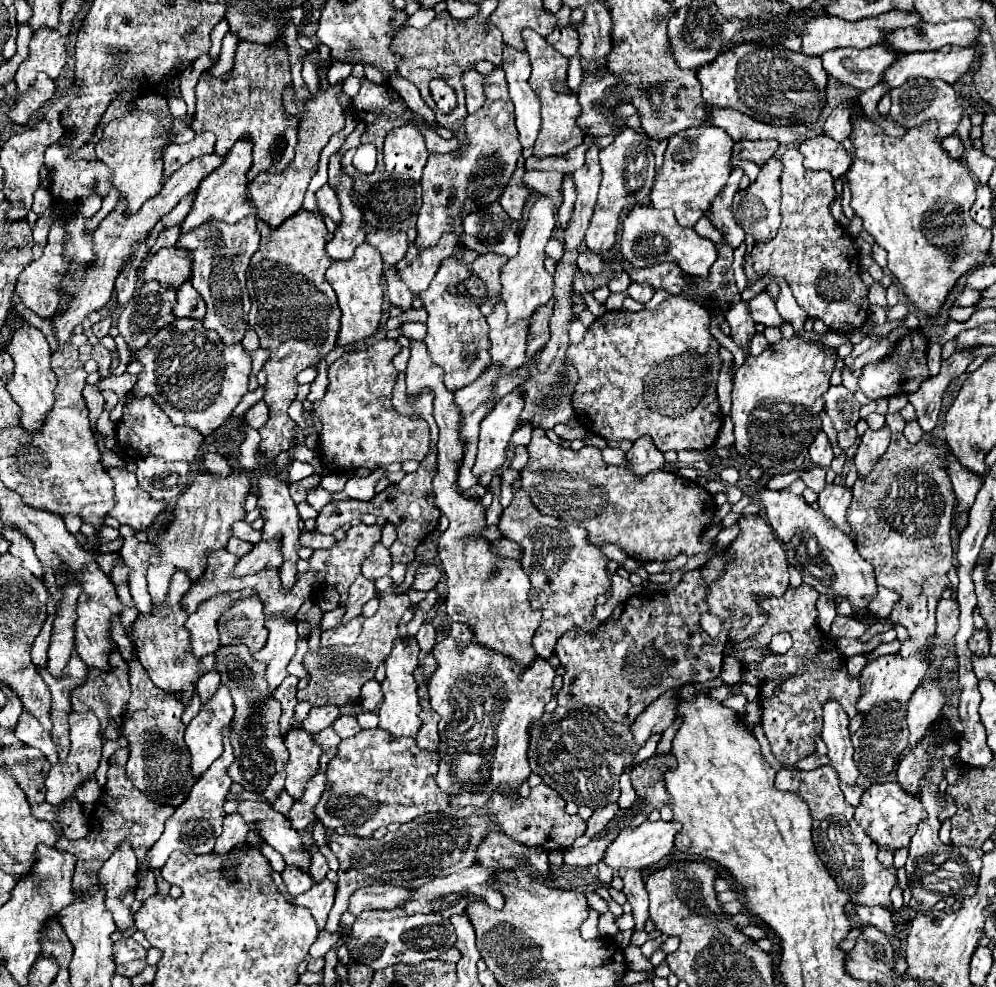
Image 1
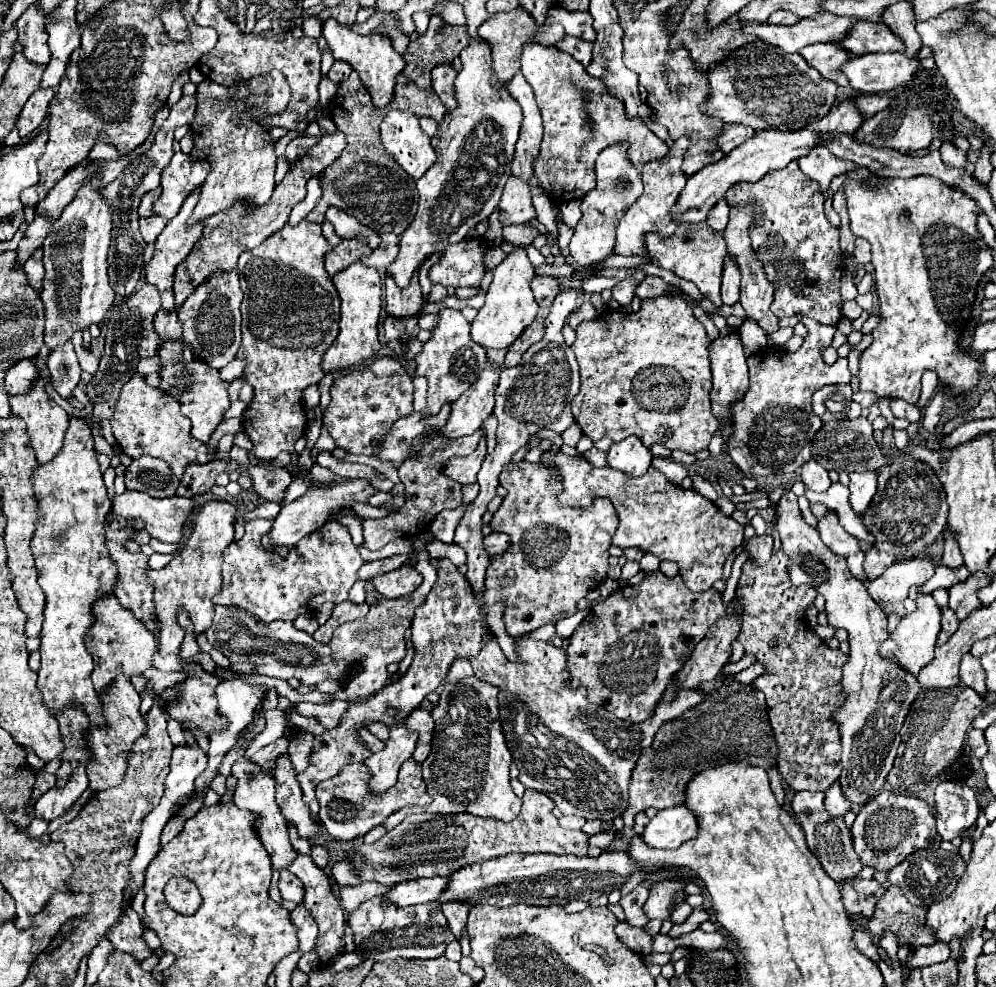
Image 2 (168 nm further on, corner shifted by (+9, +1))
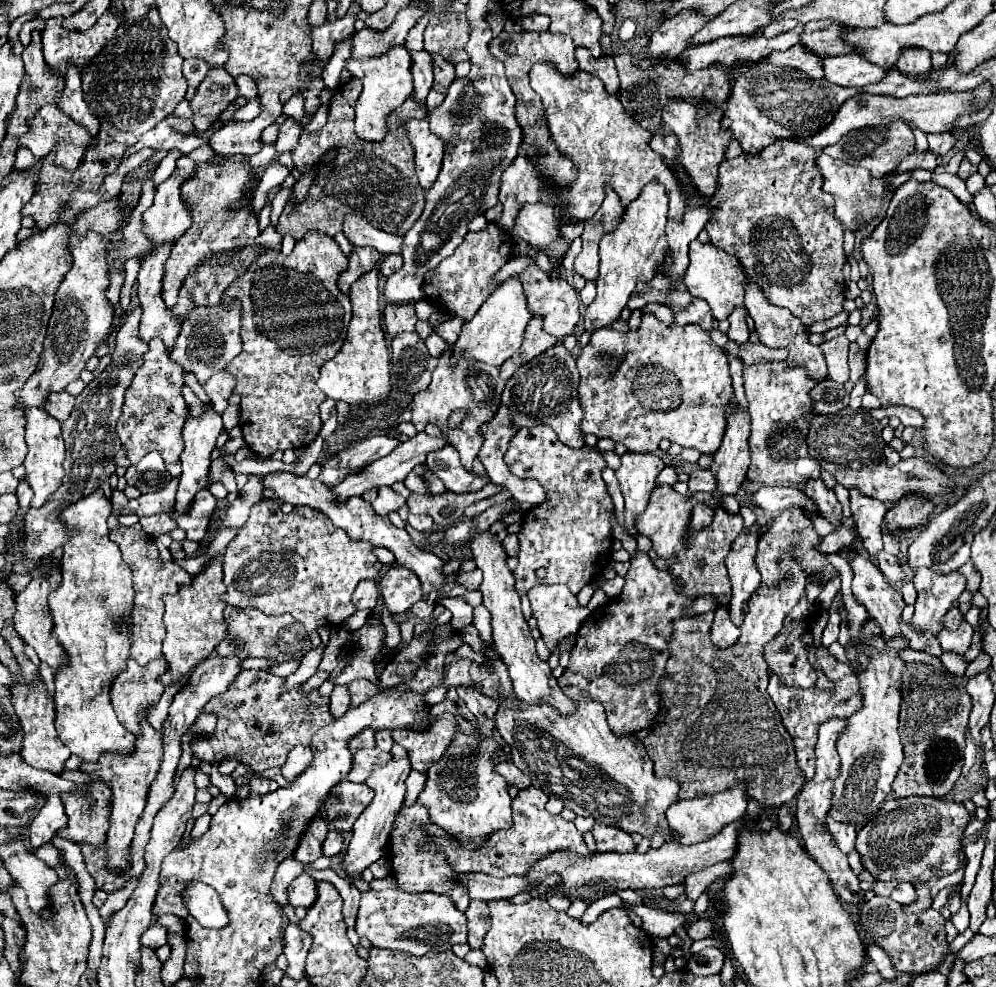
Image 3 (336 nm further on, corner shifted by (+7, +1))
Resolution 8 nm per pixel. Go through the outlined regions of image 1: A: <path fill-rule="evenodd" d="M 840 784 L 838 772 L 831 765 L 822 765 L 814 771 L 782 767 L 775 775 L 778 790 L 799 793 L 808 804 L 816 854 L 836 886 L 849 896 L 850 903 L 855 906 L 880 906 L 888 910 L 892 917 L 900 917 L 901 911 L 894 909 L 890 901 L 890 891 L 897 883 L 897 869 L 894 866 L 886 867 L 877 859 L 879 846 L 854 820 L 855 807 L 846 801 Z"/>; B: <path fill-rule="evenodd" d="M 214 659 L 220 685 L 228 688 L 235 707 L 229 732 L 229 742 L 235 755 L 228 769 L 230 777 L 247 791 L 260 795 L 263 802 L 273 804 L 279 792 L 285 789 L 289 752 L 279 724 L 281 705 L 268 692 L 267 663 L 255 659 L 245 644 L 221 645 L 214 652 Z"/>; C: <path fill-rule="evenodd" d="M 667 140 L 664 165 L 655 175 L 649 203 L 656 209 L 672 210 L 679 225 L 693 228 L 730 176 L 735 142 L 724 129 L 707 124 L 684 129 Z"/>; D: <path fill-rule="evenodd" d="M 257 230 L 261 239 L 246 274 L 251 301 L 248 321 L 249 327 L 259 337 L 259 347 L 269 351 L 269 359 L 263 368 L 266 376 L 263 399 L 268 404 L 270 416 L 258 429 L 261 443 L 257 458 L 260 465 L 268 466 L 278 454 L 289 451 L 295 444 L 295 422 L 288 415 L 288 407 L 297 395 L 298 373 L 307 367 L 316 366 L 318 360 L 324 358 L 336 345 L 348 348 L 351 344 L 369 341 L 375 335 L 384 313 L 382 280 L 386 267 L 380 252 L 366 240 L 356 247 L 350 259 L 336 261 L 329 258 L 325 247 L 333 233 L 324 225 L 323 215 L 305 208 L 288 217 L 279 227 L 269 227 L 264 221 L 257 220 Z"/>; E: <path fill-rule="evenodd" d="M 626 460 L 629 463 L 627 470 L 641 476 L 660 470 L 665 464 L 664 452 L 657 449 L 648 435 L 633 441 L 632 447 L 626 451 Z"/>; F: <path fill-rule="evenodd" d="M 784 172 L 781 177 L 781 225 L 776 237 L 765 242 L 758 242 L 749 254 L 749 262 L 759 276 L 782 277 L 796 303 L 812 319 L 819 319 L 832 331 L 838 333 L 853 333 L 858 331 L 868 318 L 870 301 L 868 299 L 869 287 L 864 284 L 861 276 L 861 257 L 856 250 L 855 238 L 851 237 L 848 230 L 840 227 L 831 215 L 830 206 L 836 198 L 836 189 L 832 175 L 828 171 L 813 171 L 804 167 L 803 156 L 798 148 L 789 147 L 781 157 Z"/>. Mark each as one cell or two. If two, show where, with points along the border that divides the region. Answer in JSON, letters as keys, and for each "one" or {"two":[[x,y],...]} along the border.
{"A":"one","B":"one","C":"one","D":{"two":[[332,259],[324,276],[335,293],[340,312],[339,329],[336,338],[337,344]]},"E":"one","F":"one"}

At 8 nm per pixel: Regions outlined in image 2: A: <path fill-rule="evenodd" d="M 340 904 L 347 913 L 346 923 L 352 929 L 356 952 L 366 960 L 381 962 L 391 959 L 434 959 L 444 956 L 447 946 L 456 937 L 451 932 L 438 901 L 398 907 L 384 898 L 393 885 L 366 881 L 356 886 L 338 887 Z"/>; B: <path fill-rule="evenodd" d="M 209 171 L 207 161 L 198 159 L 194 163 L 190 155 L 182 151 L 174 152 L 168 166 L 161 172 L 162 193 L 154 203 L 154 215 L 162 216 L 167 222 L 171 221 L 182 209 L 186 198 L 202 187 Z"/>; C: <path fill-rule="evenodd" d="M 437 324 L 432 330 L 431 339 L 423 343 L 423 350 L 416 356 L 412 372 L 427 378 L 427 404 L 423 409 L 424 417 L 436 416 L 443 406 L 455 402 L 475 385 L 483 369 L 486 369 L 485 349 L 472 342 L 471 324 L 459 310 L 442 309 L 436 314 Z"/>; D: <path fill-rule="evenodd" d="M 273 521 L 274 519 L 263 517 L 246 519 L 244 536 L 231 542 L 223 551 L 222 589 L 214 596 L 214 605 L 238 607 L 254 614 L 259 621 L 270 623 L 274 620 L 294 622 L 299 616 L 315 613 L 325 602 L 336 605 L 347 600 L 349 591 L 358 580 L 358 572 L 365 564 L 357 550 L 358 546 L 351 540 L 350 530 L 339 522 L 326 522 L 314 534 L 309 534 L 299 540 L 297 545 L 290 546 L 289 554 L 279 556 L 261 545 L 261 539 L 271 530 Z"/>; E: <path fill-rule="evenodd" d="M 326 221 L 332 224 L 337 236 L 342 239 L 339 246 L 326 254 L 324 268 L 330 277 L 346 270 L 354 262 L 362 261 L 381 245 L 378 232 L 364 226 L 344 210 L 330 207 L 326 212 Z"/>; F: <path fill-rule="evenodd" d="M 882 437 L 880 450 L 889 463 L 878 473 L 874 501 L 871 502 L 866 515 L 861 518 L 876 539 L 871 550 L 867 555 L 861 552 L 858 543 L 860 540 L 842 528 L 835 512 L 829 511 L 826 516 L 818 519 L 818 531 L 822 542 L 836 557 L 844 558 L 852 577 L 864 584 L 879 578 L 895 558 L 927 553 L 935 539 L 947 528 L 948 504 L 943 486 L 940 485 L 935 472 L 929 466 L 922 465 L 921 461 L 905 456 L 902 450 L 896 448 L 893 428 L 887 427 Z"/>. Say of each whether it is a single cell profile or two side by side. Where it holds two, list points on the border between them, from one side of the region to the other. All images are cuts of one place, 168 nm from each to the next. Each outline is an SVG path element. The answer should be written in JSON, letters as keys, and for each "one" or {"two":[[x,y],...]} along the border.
{"A":{"two":[[383,897],[380,895],[368,897],[347,914]]},"B":"one","C":"one","D":"one","E":{"two":[[342,239],[350,240],[355,238],[371,250]]},"F":{"two":[[865,555],[863,568],[870,580]]}}

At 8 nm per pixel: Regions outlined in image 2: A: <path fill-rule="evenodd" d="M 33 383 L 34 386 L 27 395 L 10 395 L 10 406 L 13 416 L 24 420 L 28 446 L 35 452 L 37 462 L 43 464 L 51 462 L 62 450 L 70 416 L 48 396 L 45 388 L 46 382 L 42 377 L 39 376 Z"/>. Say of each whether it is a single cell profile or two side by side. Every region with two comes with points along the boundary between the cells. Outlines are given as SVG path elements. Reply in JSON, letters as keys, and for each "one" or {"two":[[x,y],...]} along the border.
{"A":"one"}

